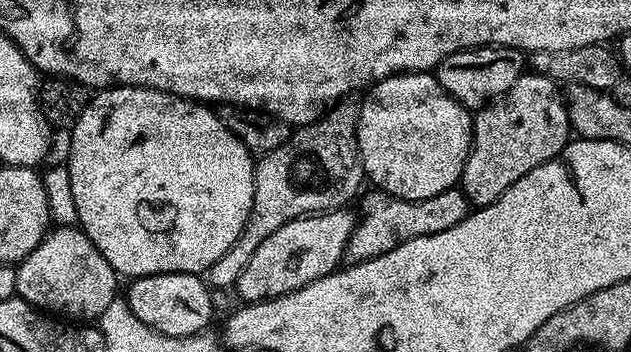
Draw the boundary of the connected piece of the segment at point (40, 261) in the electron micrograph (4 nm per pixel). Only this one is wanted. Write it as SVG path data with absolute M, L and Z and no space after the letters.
M78 227L72 229L53 228L16 265L18 287L16 296L37 309L60 319L71 319L76 323L92 323L103 315L106 307L117 300L116 281L118 274L102 259L102 251L90 243L90 239Z

